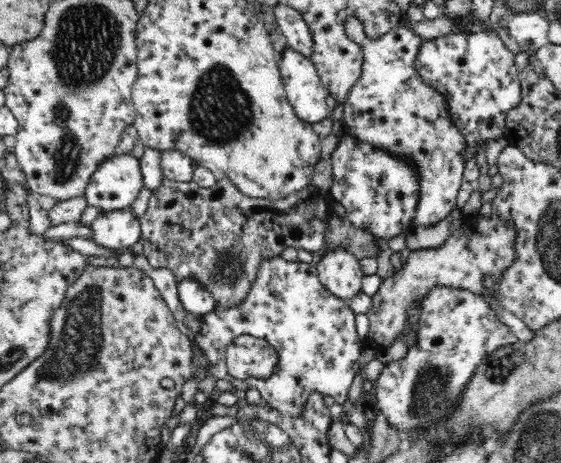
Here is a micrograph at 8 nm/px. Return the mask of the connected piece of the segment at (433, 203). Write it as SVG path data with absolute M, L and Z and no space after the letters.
M349 16L344 27L364 52L360 79L353 85L344 104L341 120L345 133L416 164L420 176L420 199L413 226L435 226L456 208L457 192L463 184L465 161L461 150L465 148L465 139L453 125L445 99L415 72L413 60L419 52L421 36L408 24L400 23L381 39L370 40L365 35L363 24L353 16Z

